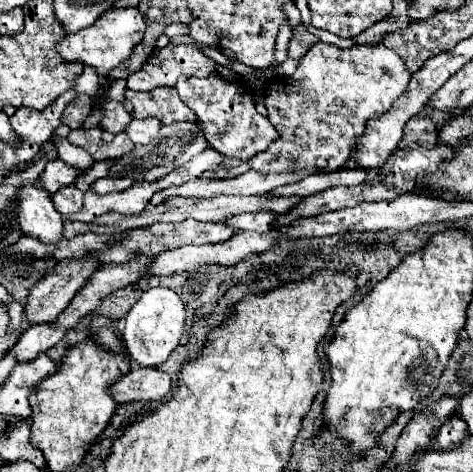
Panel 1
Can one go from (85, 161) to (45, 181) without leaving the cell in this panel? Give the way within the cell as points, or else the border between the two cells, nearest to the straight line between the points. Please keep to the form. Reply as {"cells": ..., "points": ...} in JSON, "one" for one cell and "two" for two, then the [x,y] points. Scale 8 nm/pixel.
{"cells":"two","points":[[59,157],[65,163],[68,163],[68,166],[75,168],[78,171],[78,176]]}

